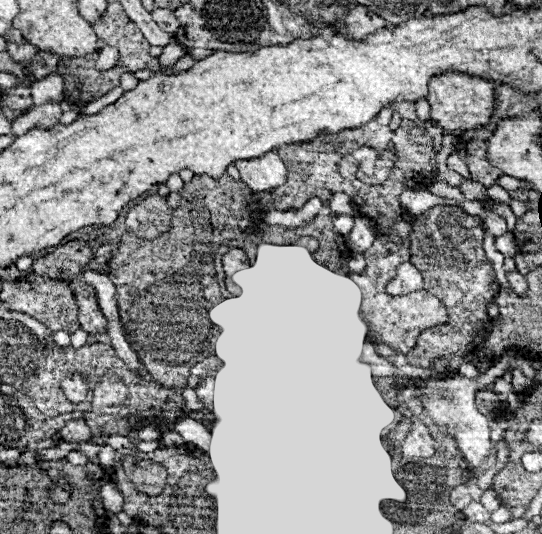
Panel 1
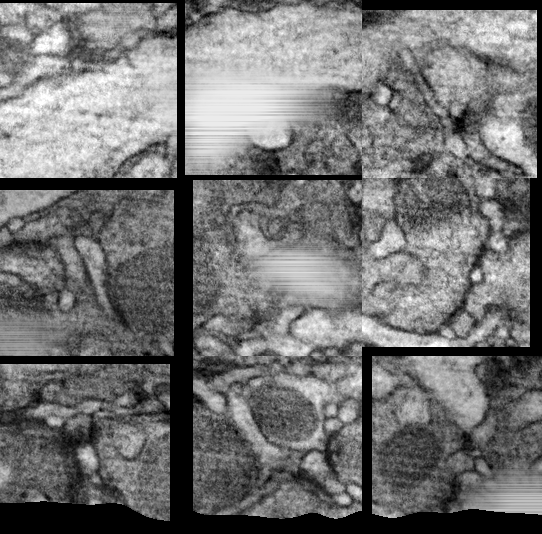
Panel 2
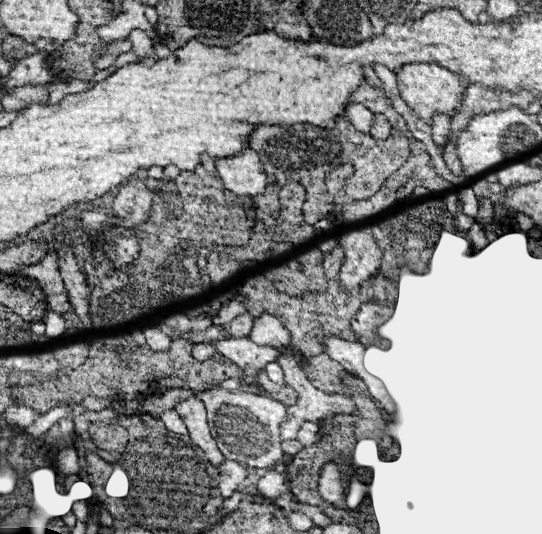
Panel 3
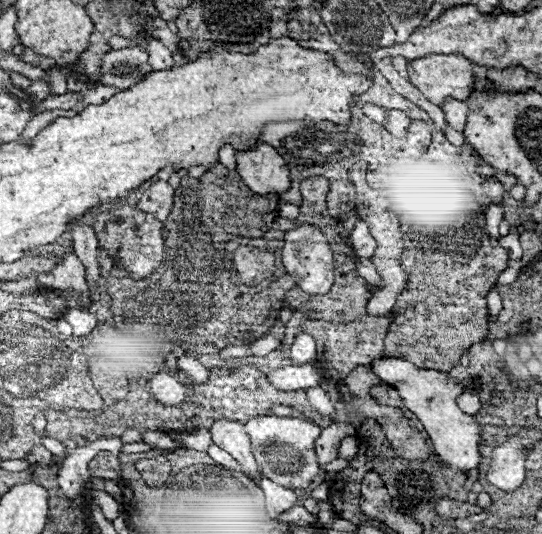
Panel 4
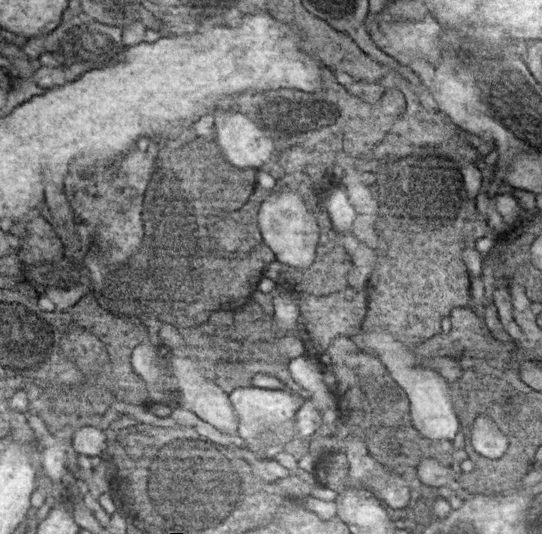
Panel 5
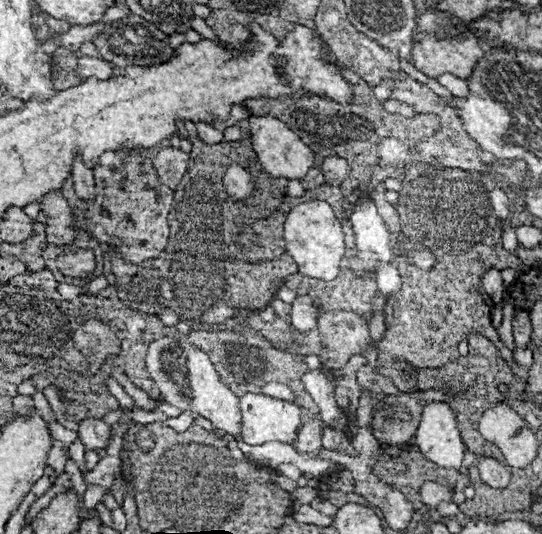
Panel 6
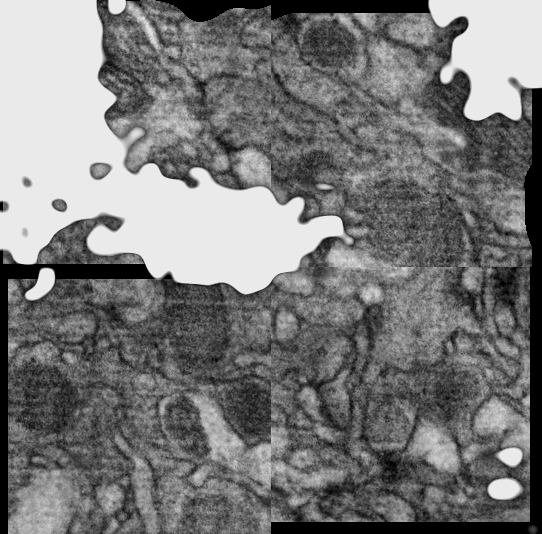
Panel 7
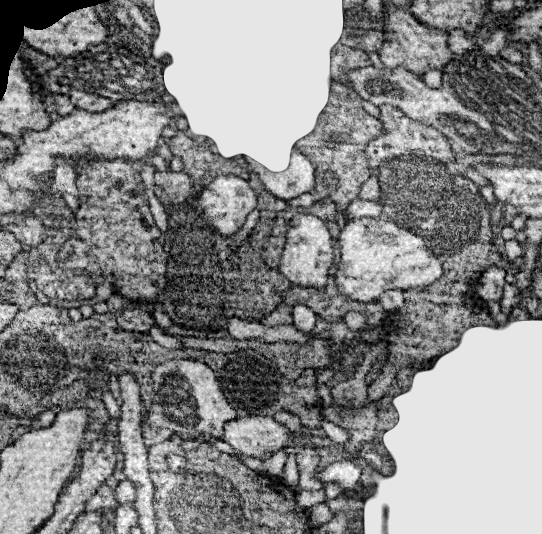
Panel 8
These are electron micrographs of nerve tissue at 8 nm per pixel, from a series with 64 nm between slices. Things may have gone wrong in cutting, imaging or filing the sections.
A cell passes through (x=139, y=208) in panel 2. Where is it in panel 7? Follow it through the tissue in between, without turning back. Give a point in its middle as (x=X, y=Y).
(x=210, y=315)

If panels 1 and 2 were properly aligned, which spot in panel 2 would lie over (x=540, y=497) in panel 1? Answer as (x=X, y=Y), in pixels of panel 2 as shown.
(x=536, y=468)

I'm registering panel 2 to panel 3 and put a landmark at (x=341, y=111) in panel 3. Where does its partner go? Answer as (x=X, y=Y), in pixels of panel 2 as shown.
(x=362, y=88)

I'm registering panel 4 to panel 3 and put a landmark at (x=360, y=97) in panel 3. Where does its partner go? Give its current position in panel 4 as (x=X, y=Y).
(x=380, y=96)

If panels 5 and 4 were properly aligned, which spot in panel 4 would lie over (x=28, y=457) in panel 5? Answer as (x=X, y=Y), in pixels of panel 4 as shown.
(x=43, y=479)

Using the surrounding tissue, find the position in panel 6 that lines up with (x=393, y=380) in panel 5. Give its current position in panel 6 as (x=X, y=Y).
(x=404, y=400)

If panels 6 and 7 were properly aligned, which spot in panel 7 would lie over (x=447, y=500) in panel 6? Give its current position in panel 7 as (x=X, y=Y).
(x=450, y=502)

